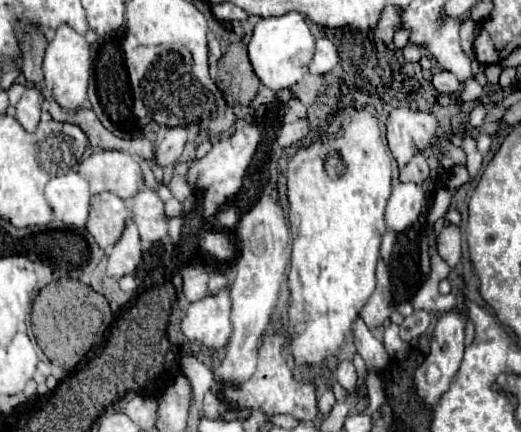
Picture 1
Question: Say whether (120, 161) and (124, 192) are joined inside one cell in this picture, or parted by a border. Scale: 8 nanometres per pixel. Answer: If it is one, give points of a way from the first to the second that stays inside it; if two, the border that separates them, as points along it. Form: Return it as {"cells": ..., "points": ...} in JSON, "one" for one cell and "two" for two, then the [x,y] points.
{"cells":"one","points":[[124,177]]}

